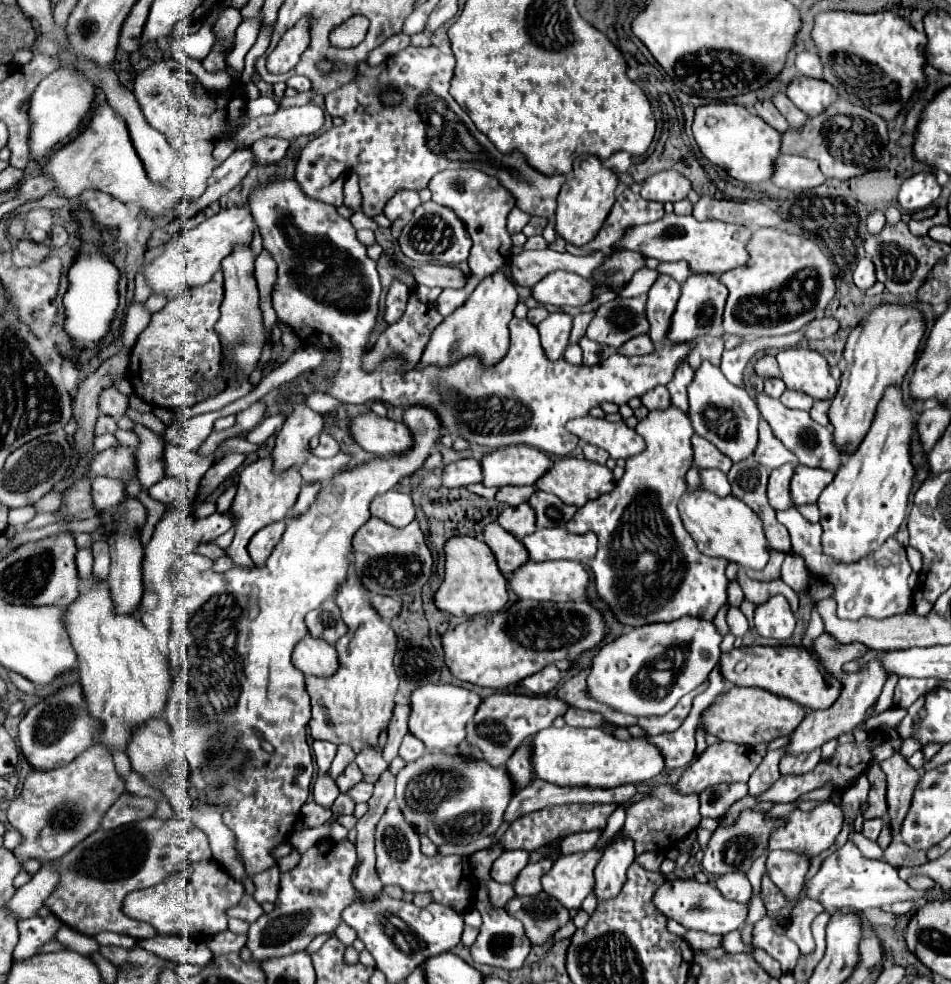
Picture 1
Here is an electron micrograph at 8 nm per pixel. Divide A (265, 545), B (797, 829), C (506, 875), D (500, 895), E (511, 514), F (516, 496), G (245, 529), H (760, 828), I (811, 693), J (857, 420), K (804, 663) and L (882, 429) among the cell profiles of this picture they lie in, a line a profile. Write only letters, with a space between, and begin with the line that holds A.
A
B
C
D
E
F
G
H
I K
J
L

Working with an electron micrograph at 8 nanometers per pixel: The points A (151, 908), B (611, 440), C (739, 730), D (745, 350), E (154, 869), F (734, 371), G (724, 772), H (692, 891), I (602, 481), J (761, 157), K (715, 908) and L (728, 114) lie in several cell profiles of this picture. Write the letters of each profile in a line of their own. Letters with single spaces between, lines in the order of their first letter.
A
B
C
D F
E
G
H K
I
J L

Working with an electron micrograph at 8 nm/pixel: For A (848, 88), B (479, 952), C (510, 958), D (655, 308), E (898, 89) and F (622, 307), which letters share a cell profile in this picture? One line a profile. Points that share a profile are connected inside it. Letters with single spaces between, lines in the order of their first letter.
A E
B C
D
F

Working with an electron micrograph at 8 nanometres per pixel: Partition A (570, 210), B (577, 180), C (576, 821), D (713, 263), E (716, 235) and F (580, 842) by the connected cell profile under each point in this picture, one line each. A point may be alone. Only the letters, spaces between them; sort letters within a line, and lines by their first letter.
A B
C
D E
F

